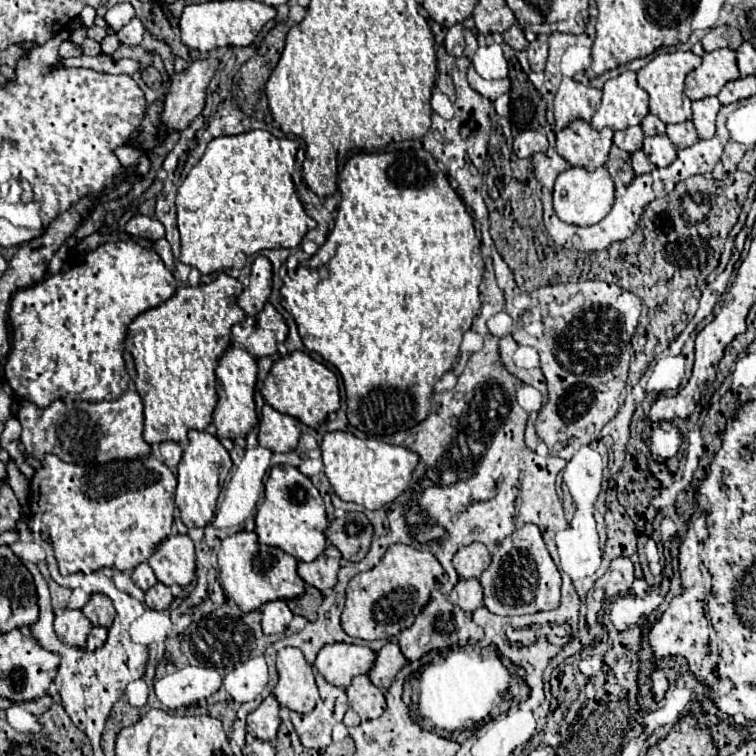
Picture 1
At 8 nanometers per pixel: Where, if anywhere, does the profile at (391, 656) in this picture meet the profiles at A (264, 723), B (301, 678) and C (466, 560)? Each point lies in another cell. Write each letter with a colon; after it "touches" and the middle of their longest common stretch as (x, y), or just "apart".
A: apart
B: apart
C: apart

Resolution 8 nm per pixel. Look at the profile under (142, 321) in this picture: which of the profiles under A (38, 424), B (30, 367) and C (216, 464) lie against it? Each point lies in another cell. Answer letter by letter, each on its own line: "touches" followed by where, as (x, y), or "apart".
A: touches (143, 416)
B: touches (137, 316)
C: touches (189, 431)

